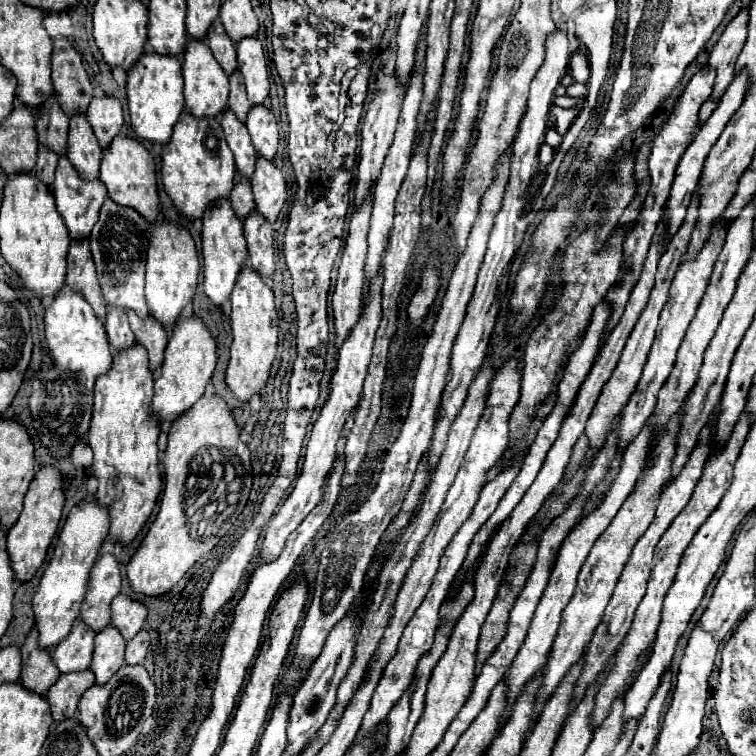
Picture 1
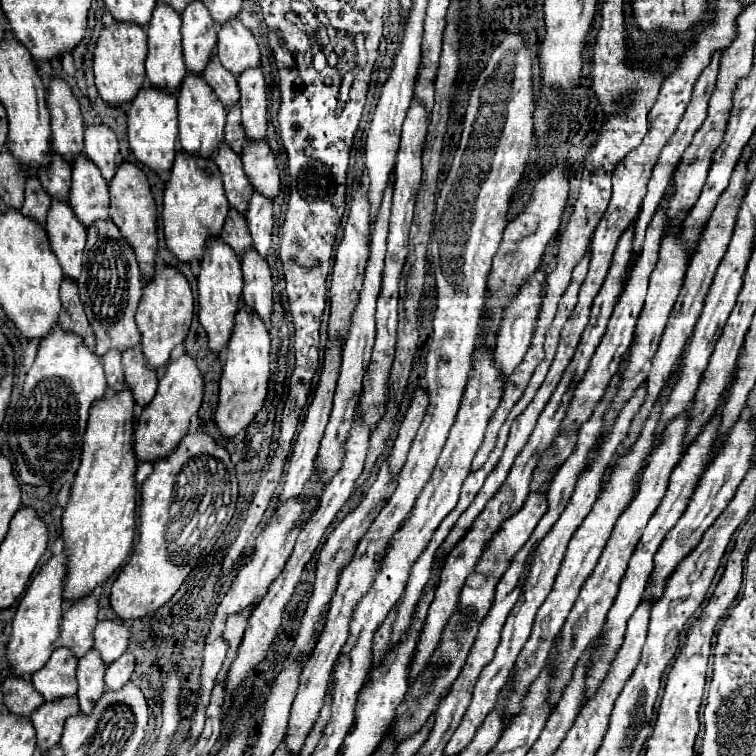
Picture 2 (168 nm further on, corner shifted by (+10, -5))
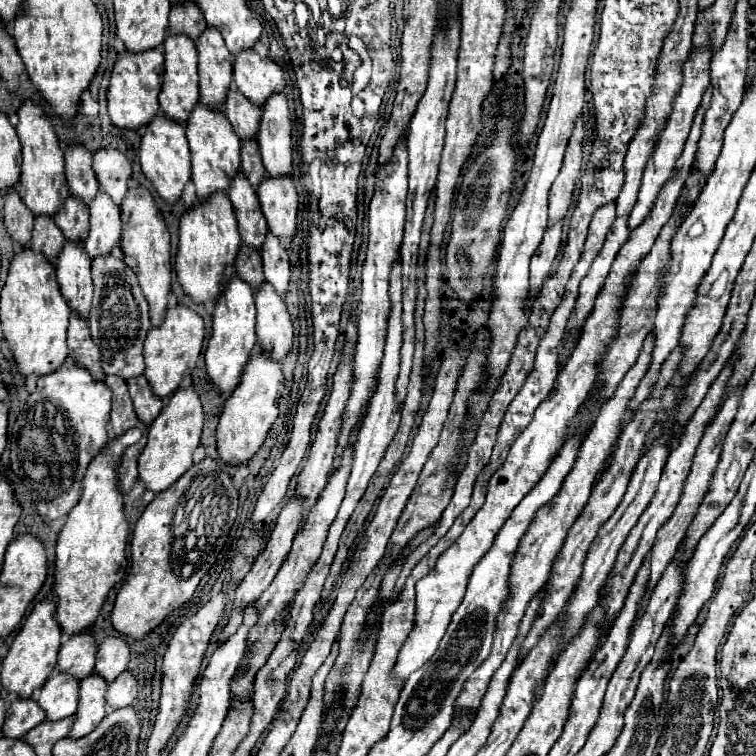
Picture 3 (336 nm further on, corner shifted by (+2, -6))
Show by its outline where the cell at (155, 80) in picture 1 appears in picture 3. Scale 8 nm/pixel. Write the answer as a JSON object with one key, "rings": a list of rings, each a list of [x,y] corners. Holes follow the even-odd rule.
{"rings":[[[157,115],[155,121],[149,123],[141,139],[141,169],[165,203],[173,205],[181,199],[183,187],[191,179],[191,155],[183,125],[173,123],[173,119],[167,119],[165,115]]]}

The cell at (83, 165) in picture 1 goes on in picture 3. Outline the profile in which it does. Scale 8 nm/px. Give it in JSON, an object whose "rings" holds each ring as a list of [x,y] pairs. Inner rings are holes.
{"rings":[[[97,193],[93,205],[89,207],[91,213],[91,231],[85,241],[85,251],[91,259],[99,255],[109,255],[121,237],[121,213],[119,207],[105,197],[105,193]]]}

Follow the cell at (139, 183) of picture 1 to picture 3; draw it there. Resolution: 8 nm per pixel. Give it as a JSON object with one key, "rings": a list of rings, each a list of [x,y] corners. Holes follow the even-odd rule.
{"rings":[[[143,187],[129,189],[121,205],[121,251],[125,253],[125,265],[137,275],[139,287],[149,303],[149,315],[153,327],[161,325],[167,311],[167,295],[171,291],[171,243],[163,215],[155,207],[151,193]]]}

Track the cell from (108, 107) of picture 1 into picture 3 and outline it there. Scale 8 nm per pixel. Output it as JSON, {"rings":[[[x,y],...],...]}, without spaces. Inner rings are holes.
{"rings":[[[99,149],[93,155],[93,171],[101,189],[119,207],[127,193],[127,183],[131,177],[131,163],[127,157],[117,149]]]}

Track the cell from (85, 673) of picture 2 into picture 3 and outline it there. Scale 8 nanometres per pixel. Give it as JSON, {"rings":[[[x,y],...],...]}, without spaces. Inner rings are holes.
{"rings":[[[91,673],[81,681],[79,685],[79,705],[77,713],[69,731],[69,739],[79,739],[91,733],[101,719],[105,717],[105,691],[107,683],[97,677],[97,673]]]}

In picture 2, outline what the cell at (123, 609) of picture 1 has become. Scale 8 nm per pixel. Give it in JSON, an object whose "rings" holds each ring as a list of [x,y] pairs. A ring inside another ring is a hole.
{"rings":[[[101,620],[95,628],[93,638],[95,638],[95,648],[101,652],[103,660],[111,664],[127,650],[131,630],[125,624],[113,620]]]}

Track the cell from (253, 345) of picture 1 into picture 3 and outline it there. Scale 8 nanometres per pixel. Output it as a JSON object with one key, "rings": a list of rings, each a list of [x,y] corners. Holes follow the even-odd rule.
{"rings":[[[255,351],[243,371],[239,387],[225,401],[217,425],[217,453],[225,463],[239,465],[249,461],[265,443],[271,425],[279,415],[279,397],[283,391],[283,373],[273,361],[265,361],[261,351]]]}

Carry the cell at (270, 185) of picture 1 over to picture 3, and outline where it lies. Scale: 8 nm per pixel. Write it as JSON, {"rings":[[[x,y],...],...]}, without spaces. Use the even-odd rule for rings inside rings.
{"rings":[[[269,233],[265,241],[265,253],[263,257],[263,269],[265,269],[265,281],[273,285],[279,297],[285,297],[289,291],[289,275],[291,275],[291,265],[289,265],[289,255],[283,249],[281,243],[277,243],[277,237]]]}

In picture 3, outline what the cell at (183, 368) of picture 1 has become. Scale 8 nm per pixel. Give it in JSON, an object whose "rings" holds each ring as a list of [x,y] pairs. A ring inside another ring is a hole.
{"rings":[[[181,387],[173,397],[169,397],[169,403],[163,407],[159,417],[151,423],[147,445],[137,459],[139,479],[143,481],[145,489],[153,493],[161,493],[169,489],[193,465],[193,453],[199,447],[201,427],[203,427],[203,407],[199,395],[195,393],[193,387],[187,389]]]}

